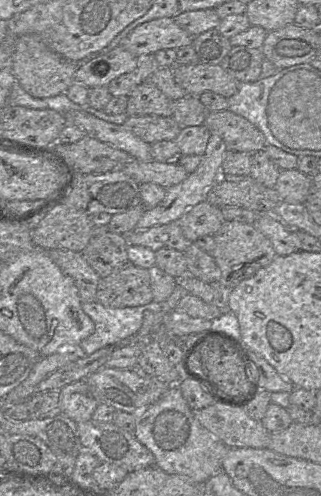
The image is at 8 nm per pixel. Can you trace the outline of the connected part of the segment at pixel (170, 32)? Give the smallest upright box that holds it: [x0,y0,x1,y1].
[120,17,193,57]

